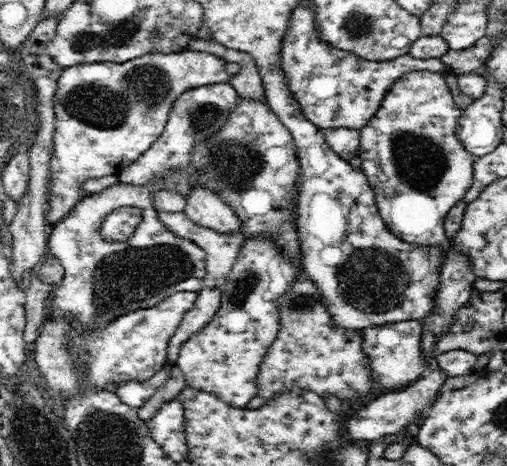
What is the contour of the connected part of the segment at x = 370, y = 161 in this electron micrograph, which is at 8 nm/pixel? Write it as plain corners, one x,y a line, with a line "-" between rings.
415,70
414,72
408,72
408,74
404,74
404,76
400,76
399,79
396,79
396,82
388,88
388,94
384,96
384,100
382,100
382,104
380,104
380,109
372,116
368,124
360,128
361,137
358,154
361,160
361,171
367,176
369,185
375,192
375,202
389,231
394,233
405,243
419,244
424,247
439,246
442,251
448,252
452,244
451,238
446,237
446,232
444,231
444,218
446,218
446,215
450,212
450,208
452,208
456,202
463,200
466,191
472,186
474,174
473,166
476,158
463,147
463,144
457,137
457,124
460,116
463,115
463,110
458,109
458,106
454,103
446,79
444,79
444,75
445,72

